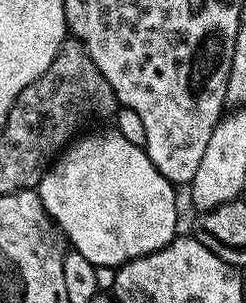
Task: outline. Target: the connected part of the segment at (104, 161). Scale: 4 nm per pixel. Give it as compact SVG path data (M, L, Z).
M108 128L100 134L91 134L95 132L87 132L82 136L76 137L62 151L61 157L48 169L43 178L39 181L37 193L41 204L47 209L47 214L54 220L56 226L59 227L64 239L78 252L81 256L85 256L85 260L89 260L96 266L114 266L116 268L125 262L131 262L135 258L140 258L143 254L152 254L161 248L165 248L177 237L175 230L179 226L179 202L175 199L176 187L169 180L165 180L165 176L161 176L157 172L157 168L149 160L146 149L137 144L129 144L129 140L125 140L125 136L121 136L114 129Z

